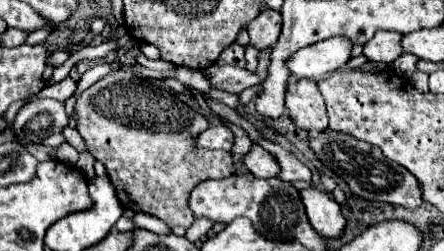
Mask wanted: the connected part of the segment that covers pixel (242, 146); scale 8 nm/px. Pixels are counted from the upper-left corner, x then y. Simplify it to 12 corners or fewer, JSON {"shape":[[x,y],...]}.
{"shape":[[227,123],[235,136],[231,153],[247,153],[252,144],[247,133]]}

